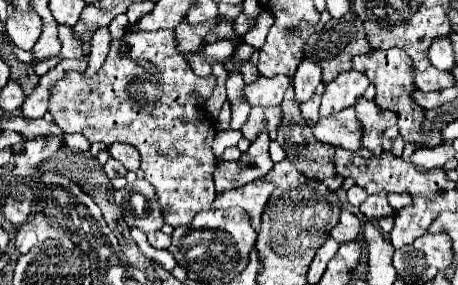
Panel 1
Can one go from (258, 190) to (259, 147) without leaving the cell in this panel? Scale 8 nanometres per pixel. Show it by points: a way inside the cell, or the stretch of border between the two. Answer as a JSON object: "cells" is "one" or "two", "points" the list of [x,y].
{"cells":"two","points":[[217,193],[221,193],[221,190],[233,189],[237,186],[247,185],[250,181],[255,181],[264,178]]}

